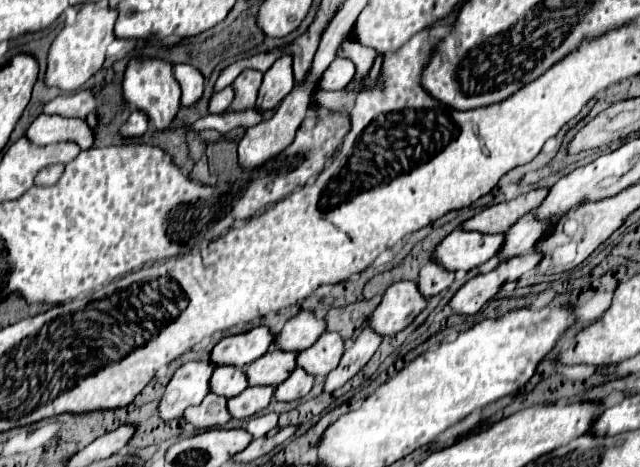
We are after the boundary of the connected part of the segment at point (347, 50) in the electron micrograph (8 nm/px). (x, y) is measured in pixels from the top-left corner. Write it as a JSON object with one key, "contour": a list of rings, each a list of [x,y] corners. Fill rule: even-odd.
{"contour":[[[343,42],[337,50],[337,54],[341,58],[349,58],[355,68],[357,68],[357,74],[355,74],[355,82],[361,82],[369,76],[371,68],[373,68],[373,62],[377,56],[381,56],[377,50],[373,48],[367,48],[367,46],[361,46],[359,42]]]}

